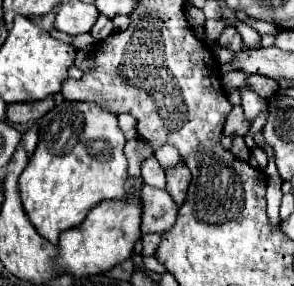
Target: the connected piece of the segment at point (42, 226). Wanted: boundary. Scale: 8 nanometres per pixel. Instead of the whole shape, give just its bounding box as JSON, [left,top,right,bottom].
[19,102,129,246]

